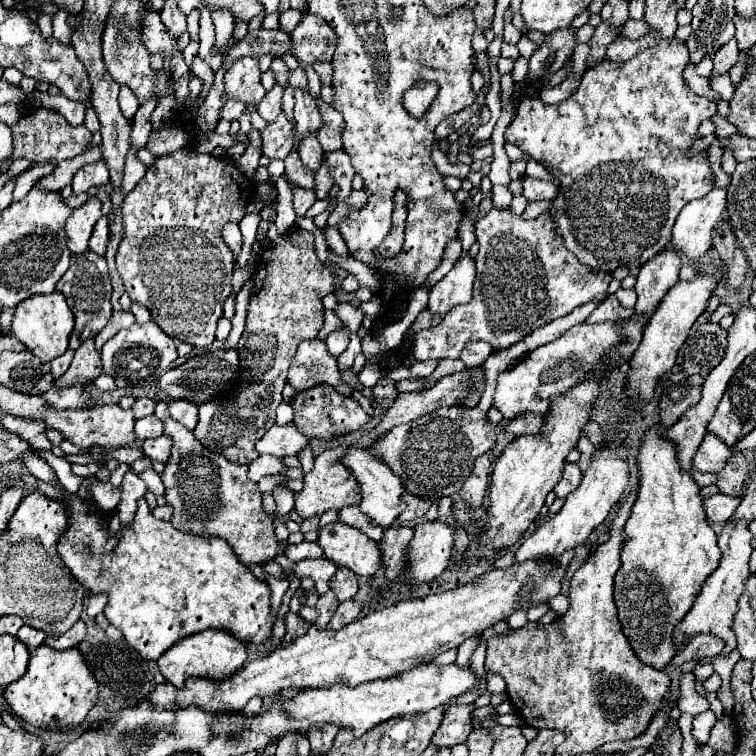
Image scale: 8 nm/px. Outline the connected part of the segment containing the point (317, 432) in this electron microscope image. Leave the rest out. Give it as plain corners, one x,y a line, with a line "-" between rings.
316,386
316,390
306,390
304,394
296,394
292,406
294,406
296,428
300,428
302,434
306,434
308,438
316,438
324,442
356,432
370,420
370,416
362,410
362,406
354,398
336,394
332,386

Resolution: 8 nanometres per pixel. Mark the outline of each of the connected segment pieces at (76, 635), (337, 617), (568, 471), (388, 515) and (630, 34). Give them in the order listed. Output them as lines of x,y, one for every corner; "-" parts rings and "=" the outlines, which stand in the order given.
78,620
66,634
62,634
60,638
46,638
46,644
50,648
56,650
68,650
68,648
76,648
86,636
86,624
82,620
=
354,600
342,602
342,604
338,606
336,614
332,616
332,620
328,622
326,628
328,628
328,630
340,630
340,628
344,628
346,624
350,624
352,620
356,620
358,612
360,612
360,604
358,604
358,602
354,602
=
566,462
566,466
564,466
564,474
562,474
562,480
554,486
552,492
554,492
558,498
566,498
572,490
578,488
580,480
582,480
582,472
580,472
578,464
570,464
570,462
=
350,450
344,460
342,460
352,472
354,476
358,478
360,486
362,486
362,502
360,502
360,510
372,520
376,522
378,526
386,528
390,526
398,516
400,512
404,512
406,504
402,506
402,492
404,492
404,484
402,480
390,470
388,464
376,460
372,454
368,454
366,450
=
628,20
622,28
622,36
628,40
638,40
648,32
648,24
644,20

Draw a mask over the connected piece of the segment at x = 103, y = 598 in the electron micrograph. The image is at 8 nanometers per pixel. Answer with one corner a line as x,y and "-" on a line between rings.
94,594
90,598
90,602
88,602
88,616
90,618
96,618
104,610
106,602
108,602
108,596
106,594

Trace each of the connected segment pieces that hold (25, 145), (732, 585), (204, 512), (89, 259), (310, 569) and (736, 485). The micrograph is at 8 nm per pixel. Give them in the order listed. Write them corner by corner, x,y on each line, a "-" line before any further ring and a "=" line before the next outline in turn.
22,110
22,116
20,116
20,122
12,126
12,140
14,140
14,156
12,160
16,158
22,158
22,160
30,160
30,162
56,162
60,164
62,160
70,160
78,154
82,154
90,140
92,140
92,132
86,128
86,126
68,126
68,122
64,122
64,118
60,118
60,114
52,114
48,110
=
728,520
724,524
722,534
718,536
718,548
722,550
720,568
706,580
702,594
696,598
692,610
684,616
682,622
678,622
678,626
674,630
676,642
684,642
684,638
694,638
696,634
702,634
702,632
712,632
728,644
728,652
732,652
736,648
736,636
732,634
732,618
736,612
736,602
744,592
744,582
750,576
750,572
748,572
748,558
752,552
750,540
752,540
752,534
750,534
746,522
=
160,400
154,412
164,422
164,434
174,440
170,462
166,464
162,482
166,486
166,502
174,508
170,524
182,532
192,532
198,536
218,536
226,540
238,554
244,566
266,564
284,550
284,544
278,544
274,534
272,516
264,512
262,492
258,484
248,480
248,466
240,466
224,460
220,454
200,446
194,434
186,430
180,422
172,420
168,414
168,404
=
90,250
84,254
74,254
70,258
70,268
62,276
62,280
56,284
56,290
66,296
66,302
70,306
70,310
74,312
76,324
74,324
74,330
70,336
70,348
76,350
84,340
98,336
100,330
106,326
106,322
112,316
112,304
110,304
112,284
108,280
106,258
98,256
96,252
90,252
=
318,558
318,560
302,560
294,566
294,570
282,570
282,578
290,580
292,574
298,580
312,578
316,594
324,594
328,590
328,580
334,576
334,572
336,572
334,562
328,562
326,558
=
732,454
726,466
716,476
716,486
720,494
742,496
742,486
750,478
750,460
746,460
744,454

